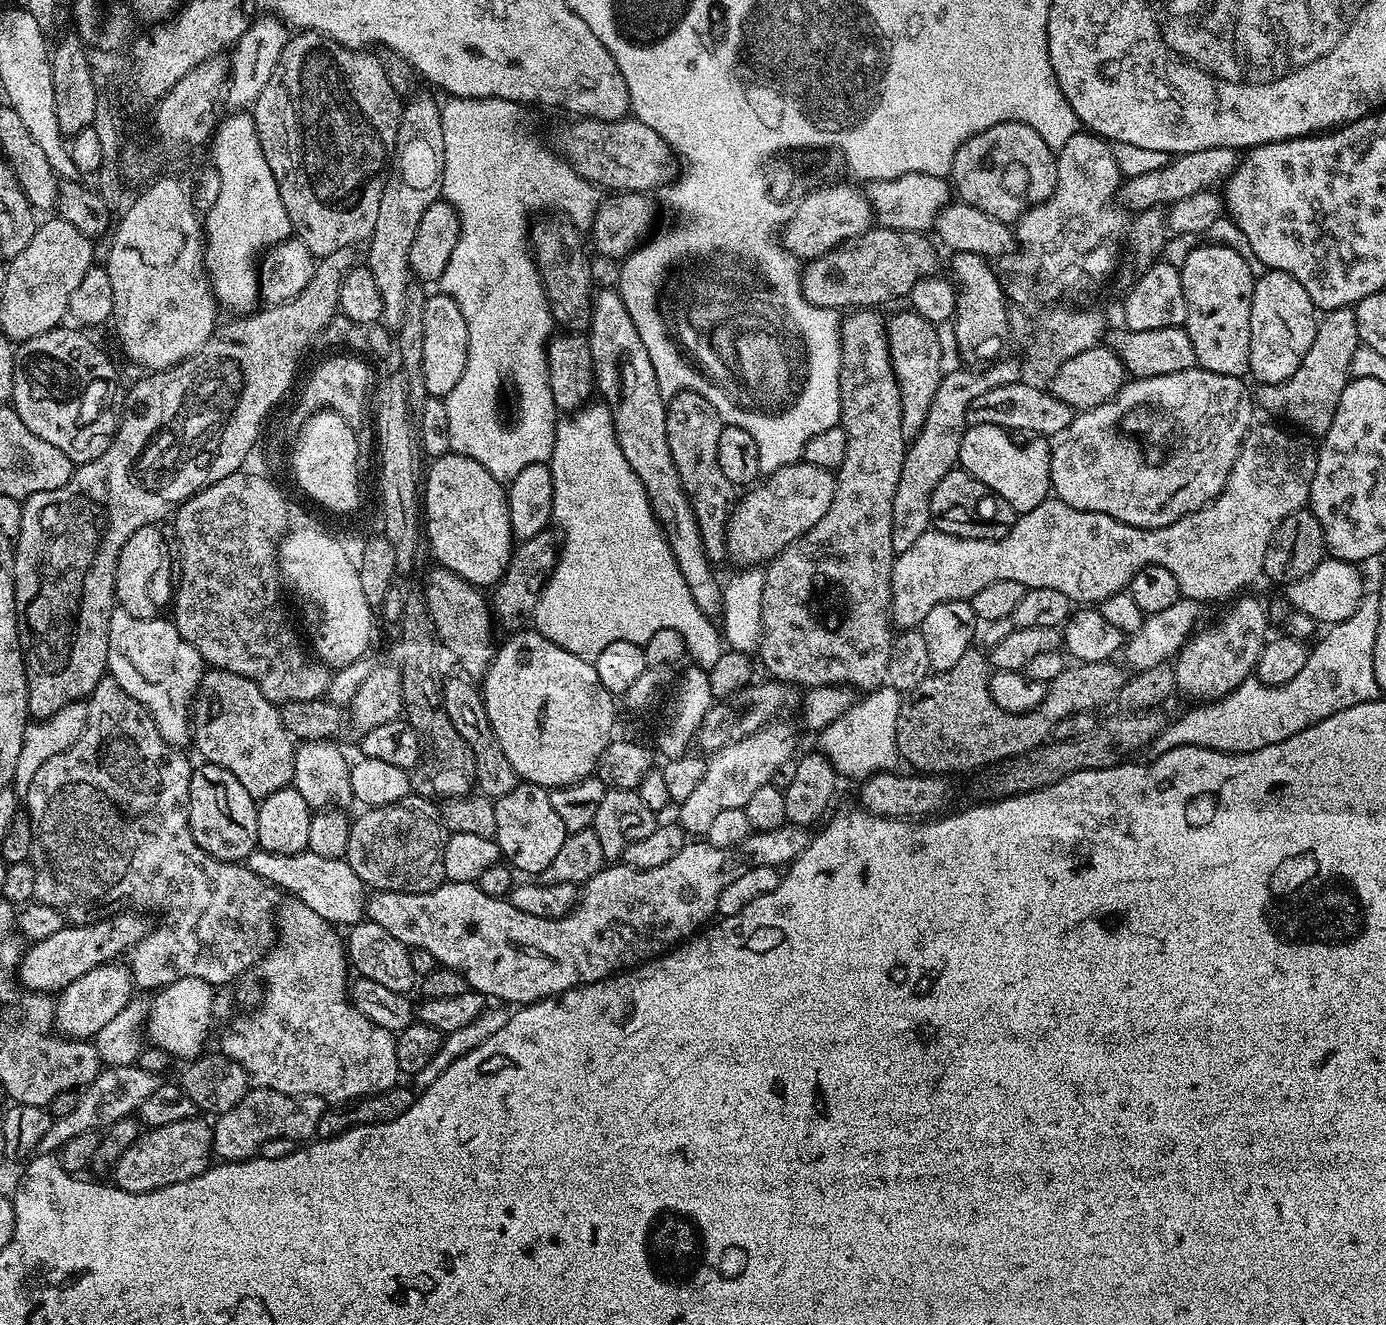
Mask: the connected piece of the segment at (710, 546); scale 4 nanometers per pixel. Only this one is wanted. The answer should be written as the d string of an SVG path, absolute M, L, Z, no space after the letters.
M677 392L667 401L667 405L666 434L670 454L694 510L694 518L702 534L702 546L709 560L719 562L728 556L728 522L732 518L734 503L734 486L726 474L722 474L722 466L718 466L718 434L722 434L725 423L718 410L697 392Z

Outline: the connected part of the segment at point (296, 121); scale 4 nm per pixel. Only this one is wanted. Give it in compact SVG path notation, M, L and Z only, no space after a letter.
M297 31L282 50L282 58L278 58L278 66L274 66L274 70L270 74L270 82L266 82L266 90L262 90L262 94L258 94L255 104L250 108L258 130L258 142L262 146L262 154L266 154L266 166L270 166L270 174L274 174L274 182L282 194L282 206L286 206L286 214L290 214L291 231L294 233L295 239L301 240L317 258L334 254L334 250L352 248L360 243L363 245L372 239L374 222L378 222L378 202L382 202L380 193L382 177L396 150L402 97L386 79L386 70L382 70L379 55L372 53L371 56L370 53L371 51L368 50L342 46L337 40L331 40L322 32Z

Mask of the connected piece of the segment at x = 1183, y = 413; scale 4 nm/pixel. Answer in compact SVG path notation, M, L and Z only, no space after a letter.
M1199 366L1190 370L1178 370L1178 374L1162 374L1161 376L1142 376L1132 378L1125 383L1120 392L1112 400L1102 402L1102 406L1094 406L1085 412L1077 411L1072 417L1072 425L1059 437L1052 450L1050 462L1050 478L1055 499L1066 502L1066 506L1074 506L1074 510L1106 514L1118 522L1126 522L1135 528L1165 528L1178 522L1184 516L1205 508L1226 486L1230 470L1238 458L1238 450L1242 446L1248 429L1253 427L1252 410L1254 411L1253 393L1244 385L1245 381L1238 376L1214 374Z

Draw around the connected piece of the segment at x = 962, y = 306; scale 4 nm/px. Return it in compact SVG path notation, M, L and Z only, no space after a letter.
M957 252L951 259L951 275L960 287L956 294L956 315L951 325L952 332L956 335L956 348L964 360L995 361L1003 353L1000 351L1004 348L1004 339L1007 341L1010 336L1010 305L996 276L995 267L990 263L989 257L969 252Z

